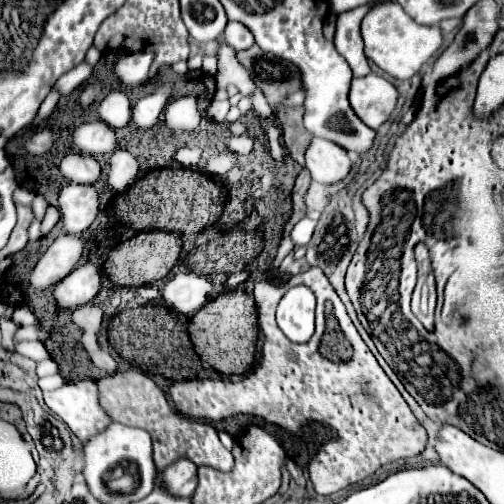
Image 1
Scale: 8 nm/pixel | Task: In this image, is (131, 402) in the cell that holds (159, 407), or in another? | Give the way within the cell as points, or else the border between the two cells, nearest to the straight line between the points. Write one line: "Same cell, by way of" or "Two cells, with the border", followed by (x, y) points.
Same cell, by way of (145, 403)

